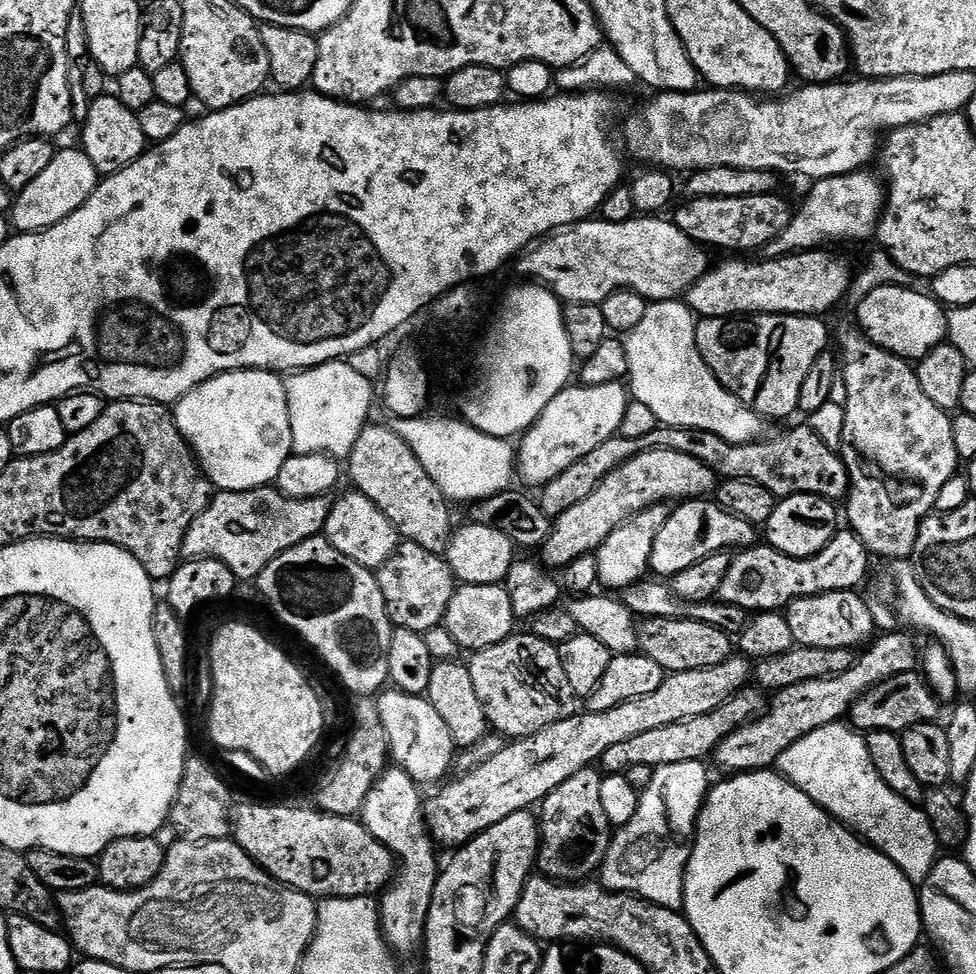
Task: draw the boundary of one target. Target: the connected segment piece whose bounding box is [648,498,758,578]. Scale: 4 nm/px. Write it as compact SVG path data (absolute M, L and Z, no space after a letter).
M715 499L686 500L677 503L669 511L666 526L658 530L658 538L654 538L654 546L650 550L648 566L657 577L671 578L682 570L686 570L686 566L694 566L694 562L715 552L743 550L755 545L756 532L758 536L757 525L730 514L721 504L716 503Z

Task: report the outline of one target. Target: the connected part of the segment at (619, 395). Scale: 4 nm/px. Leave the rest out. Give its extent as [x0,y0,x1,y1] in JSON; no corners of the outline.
[518,383,630,490]

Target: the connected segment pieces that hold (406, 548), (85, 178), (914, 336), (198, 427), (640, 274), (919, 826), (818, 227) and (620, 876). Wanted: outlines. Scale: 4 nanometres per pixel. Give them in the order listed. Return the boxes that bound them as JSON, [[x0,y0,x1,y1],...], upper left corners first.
[[376,543,458,634],[10,147,98,233],[854,285,948,362],[174,370,293,492],[519,214,709,305],[778,722,938,884],[764,170,886,257],[599,760,710,909]]

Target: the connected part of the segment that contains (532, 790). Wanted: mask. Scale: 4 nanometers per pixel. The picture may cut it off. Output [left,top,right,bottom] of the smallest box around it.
[424,654,754,850]

